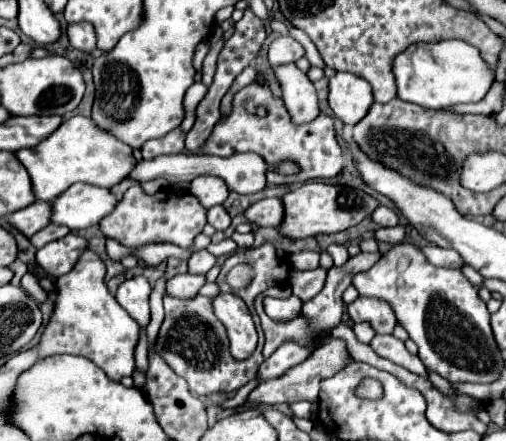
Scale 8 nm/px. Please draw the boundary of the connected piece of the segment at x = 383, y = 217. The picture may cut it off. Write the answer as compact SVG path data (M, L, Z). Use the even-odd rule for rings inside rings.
M377 207L375 213L371 215L371 219L379 227L395 227L395 225L399 225L399 215L391 207Z

